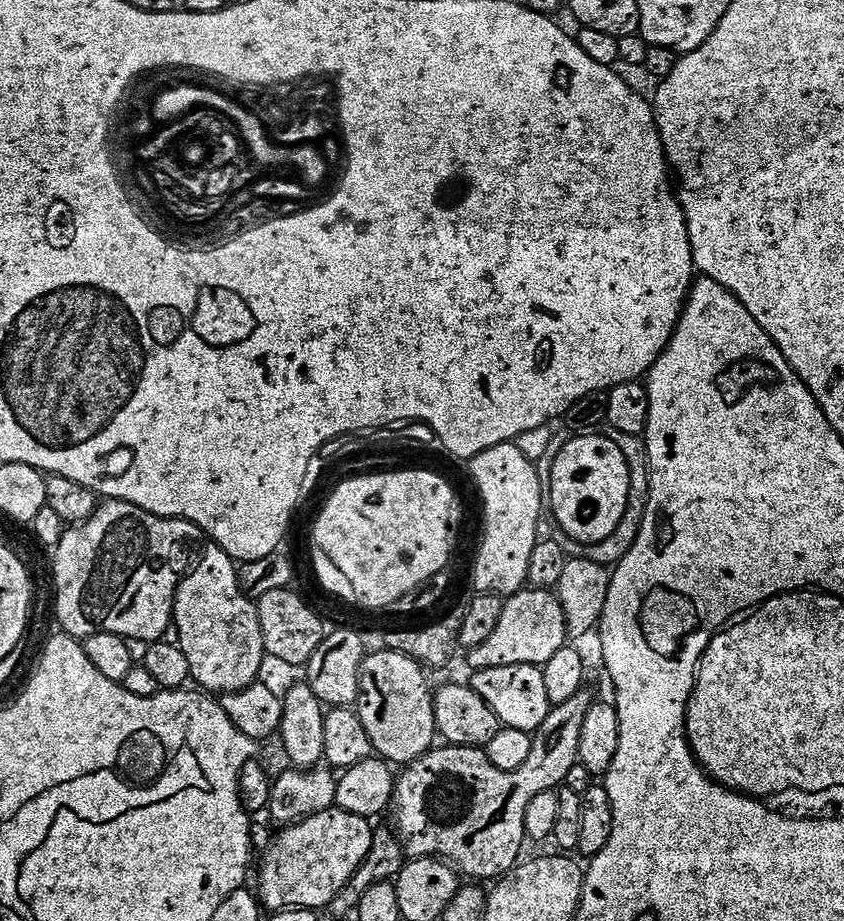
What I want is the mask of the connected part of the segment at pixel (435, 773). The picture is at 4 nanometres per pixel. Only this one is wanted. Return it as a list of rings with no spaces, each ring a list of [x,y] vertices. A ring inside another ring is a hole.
[[[584,698],[555,705],[541,728],[540,737],[533,741],[530,756],[516,771],[502,773],[490,770],[483,747],[436,746],[425,752],[419,760],[413,760],[401,771],[404,772],[401,776],[399,773],[398,783],[394,788],[394,809],[396,808],[396,820],[400,823],[398,836],[402,841],[403,851],[413,852],[411,855],[416,858],[435,857],[451,862],[461,873],[464,871],[466,875],[473,876],[476,879],[473,881],[476,882],[492,882],[511,872],[517,863],[512,851],[519,840],[525,839],[526,806],[530,806],[535,795],[555,791],[565,783],[560,779],[560,772],[556,772],[556,764],[564,768],[564,760],[560,760],[560,756],[564,756],[564,748],[568,748],[568,736],[560,736],[560,728],[581,728],[589,705],[589,701],[584,701]]]

